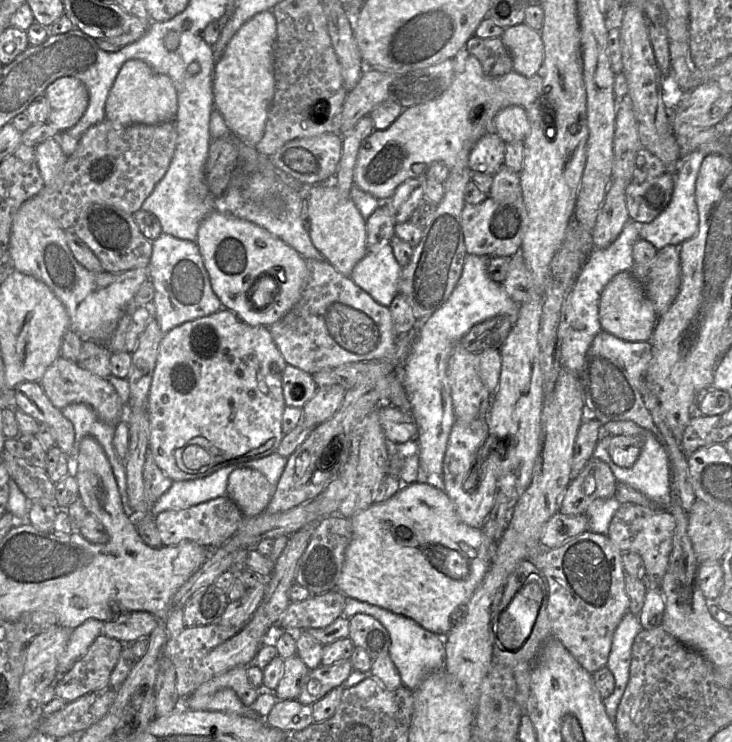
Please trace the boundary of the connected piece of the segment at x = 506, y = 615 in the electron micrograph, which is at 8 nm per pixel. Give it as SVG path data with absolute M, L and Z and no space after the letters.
M526 581L500 615L497 636L510 651L519 649L530 636L537 618L543 592L535 581Z

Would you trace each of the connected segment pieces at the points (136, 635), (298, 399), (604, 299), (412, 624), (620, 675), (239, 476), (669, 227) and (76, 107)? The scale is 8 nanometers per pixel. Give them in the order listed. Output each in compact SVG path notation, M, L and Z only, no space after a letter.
M134 611L116 616L103 624L103 634L123 643L132 643L149 637L158 627L159 620L146 611Z
M287 365L283 373L283 396L288 407L303 408L318 390L313 376Z
M630 271L616 274L605 286L599 303L602 330L629 342L650 341L658 316L644 288Z
M347 597L342 616L349 619L356 614L370 615L386 628L391 640L388 655L399 672L402 686L411 692L427 676L443 671L445 650L442 639L444 637L424 629L414 620L403 615L395 614L381 607Z
M630 612L620 621L612 640L611 651L606 667L615 678L614 691L604 699L605 711L614 723L619 703L629 681L632 645L635 637L642 630L639 615Z
M239 468L229 476L226 496L240 508L244 517L254 517L266 510L275 488L260 472Z
M693 151L683 155L675 173L675 186L672 198L667 207L651 222L640 223L640 238L647 240L657 250L667 245L680 246L692 238L698 229L699 214L695 199L695 188L701 164L708 155L702 151Z
M75 77L56 79L46 88L44 95L49 102L48 122L60 132L76 125L88 107L88 90Z

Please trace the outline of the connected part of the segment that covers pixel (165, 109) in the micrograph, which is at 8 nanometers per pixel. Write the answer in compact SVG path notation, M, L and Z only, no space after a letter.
M139 59L123 64L105 102L105 119L120 124L156 125L175 120L177 111L177 94L172 80Z

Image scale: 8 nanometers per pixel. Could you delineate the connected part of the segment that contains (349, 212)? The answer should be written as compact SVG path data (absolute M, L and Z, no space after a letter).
M336 186L309 187L305 198L310 217L308 233L313 245L340 274L349 277L355 265L368 252L366 220L351 197L343 197Z

